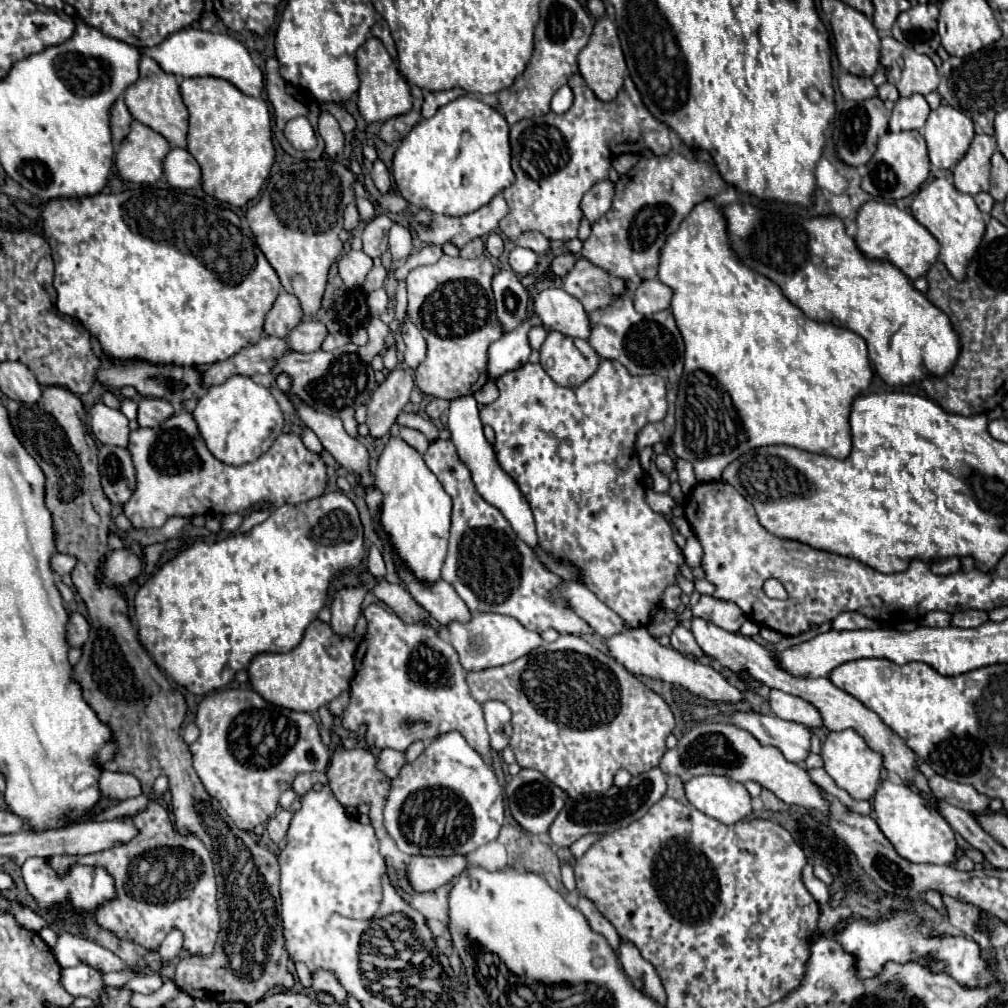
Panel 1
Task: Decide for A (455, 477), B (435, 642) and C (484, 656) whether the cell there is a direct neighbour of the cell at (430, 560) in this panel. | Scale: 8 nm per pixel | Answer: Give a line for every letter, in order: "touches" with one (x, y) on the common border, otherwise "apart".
A: touches (451, 508)
B: apart
C: apart

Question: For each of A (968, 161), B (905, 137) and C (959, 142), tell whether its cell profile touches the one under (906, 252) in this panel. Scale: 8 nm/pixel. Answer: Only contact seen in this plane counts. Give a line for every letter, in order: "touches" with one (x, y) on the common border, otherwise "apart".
A: apart
B: touches (891, 201)
C: apart

